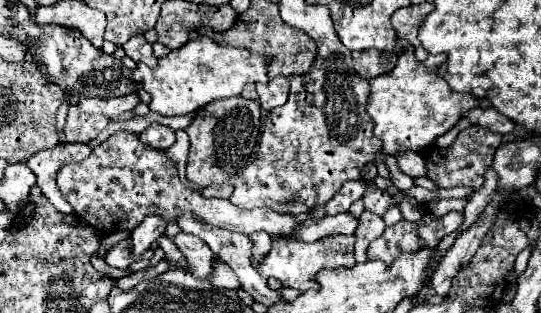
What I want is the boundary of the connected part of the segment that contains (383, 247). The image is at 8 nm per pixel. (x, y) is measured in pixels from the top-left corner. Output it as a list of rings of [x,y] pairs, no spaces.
[[[449,211],[443,217],[435,217],[427,213],[417,223],[399,221],[391,227],[385,227],[383,235],[369,245],[367,257],[383,259],[389,265],[401,251],[435,247],[445,235],[457,231],[463,225],[463,219],[465,219],[463,211]]]

